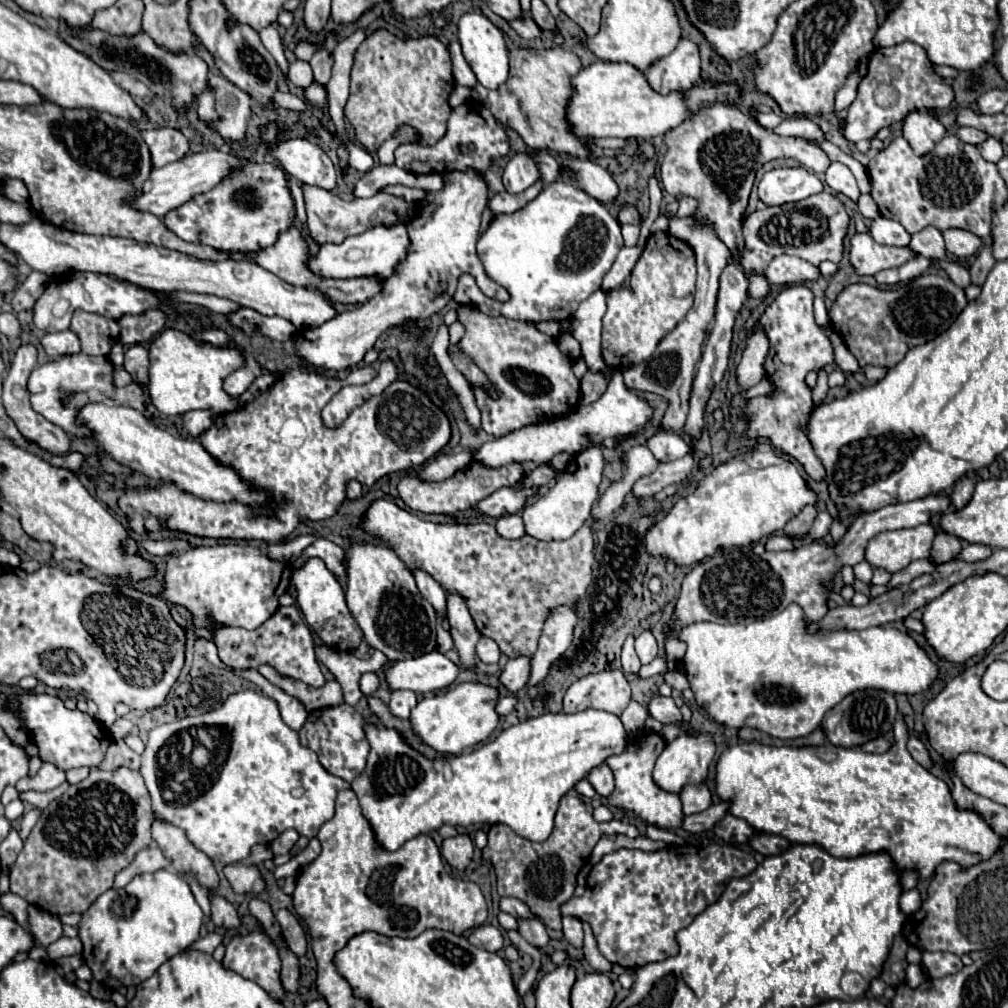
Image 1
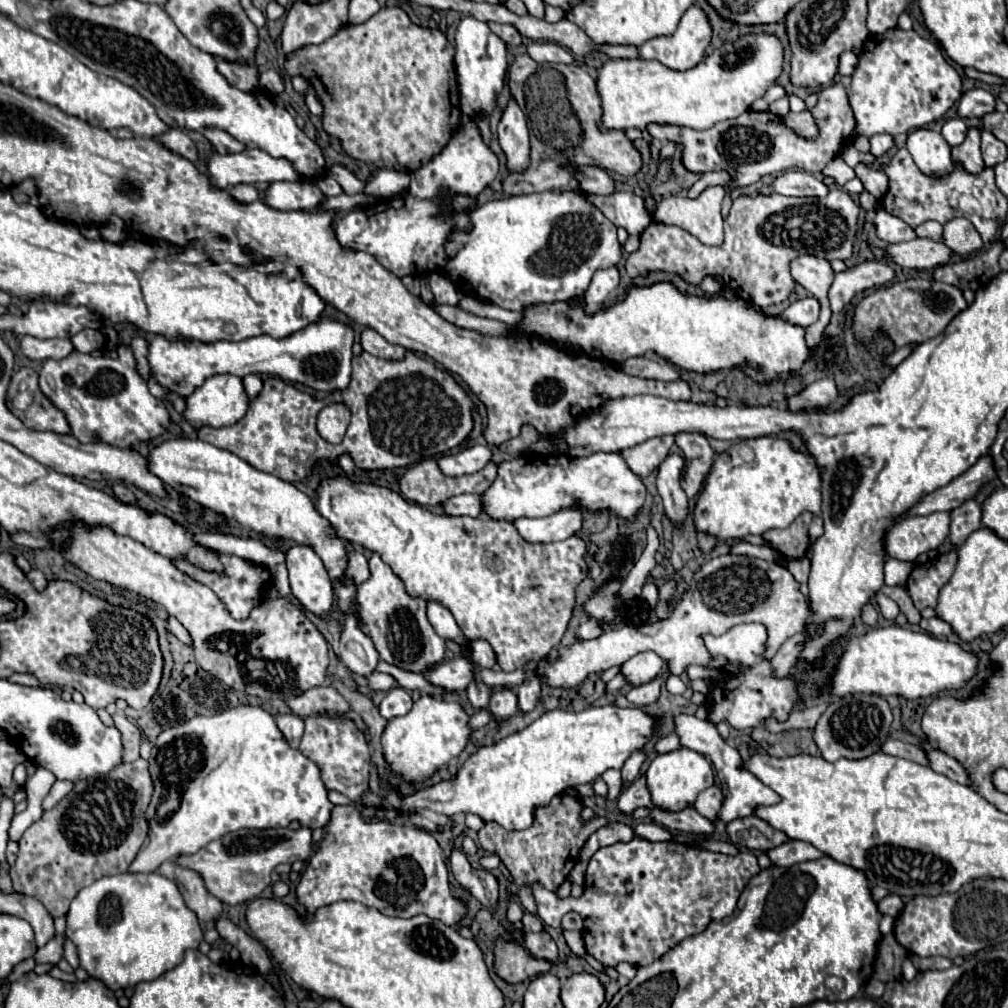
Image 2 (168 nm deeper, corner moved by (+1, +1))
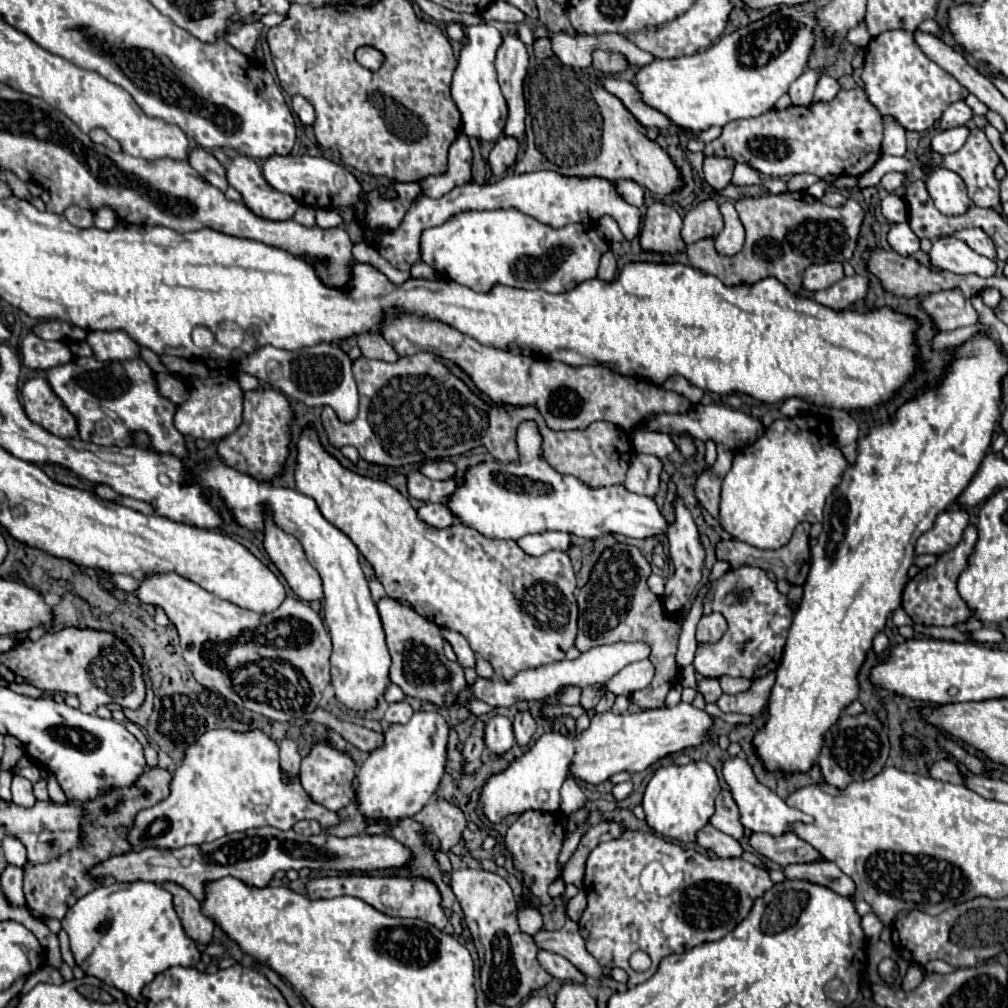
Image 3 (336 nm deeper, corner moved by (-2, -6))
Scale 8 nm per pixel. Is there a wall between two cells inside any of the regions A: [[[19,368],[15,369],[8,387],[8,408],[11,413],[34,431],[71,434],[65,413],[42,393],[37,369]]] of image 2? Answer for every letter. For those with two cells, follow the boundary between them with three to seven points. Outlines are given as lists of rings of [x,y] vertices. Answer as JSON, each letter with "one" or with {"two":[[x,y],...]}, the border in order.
{"A":"one"}

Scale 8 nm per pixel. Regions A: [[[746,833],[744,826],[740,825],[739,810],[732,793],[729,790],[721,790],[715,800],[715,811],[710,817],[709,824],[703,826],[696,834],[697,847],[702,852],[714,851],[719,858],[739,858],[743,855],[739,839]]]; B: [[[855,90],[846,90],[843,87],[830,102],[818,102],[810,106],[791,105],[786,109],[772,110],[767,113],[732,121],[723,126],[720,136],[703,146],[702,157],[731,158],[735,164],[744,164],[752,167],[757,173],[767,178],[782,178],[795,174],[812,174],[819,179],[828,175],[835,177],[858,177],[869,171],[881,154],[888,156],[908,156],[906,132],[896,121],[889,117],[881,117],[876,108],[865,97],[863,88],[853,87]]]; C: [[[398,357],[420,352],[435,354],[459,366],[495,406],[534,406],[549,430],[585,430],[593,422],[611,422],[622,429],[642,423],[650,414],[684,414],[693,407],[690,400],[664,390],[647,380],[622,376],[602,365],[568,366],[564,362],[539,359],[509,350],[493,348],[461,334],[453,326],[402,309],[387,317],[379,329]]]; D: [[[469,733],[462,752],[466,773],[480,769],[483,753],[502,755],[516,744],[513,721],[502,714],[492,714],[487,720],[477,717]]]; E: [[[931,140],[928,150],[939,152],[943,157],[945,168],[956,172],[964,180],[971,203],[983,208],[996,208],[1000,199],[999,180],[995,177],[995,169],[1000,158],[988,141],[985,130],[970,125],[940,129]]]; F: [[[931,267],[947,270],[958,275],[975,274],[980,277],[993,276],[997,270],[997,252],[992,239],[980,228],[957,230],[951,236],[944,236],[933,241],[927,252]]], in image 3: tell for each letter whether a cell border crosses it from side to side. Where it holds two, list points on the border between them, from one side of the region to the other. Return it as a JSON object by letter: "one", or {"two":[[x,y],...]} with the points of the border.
{"A":{"two":[[709,824],[711,823],[717,829],[738,839]]},"B":{"two":[[883,117],[881,119],[883,126],[880,143],[881,153]]},"C":"one","D":{"two":[[486,720],[483,734],[486,751]]},"E":{"two":[[970,126],[964,143],[956,151],[942,156]]},"F":{"two":[[951,236],[960,239],[981,255],[994,259]]}}

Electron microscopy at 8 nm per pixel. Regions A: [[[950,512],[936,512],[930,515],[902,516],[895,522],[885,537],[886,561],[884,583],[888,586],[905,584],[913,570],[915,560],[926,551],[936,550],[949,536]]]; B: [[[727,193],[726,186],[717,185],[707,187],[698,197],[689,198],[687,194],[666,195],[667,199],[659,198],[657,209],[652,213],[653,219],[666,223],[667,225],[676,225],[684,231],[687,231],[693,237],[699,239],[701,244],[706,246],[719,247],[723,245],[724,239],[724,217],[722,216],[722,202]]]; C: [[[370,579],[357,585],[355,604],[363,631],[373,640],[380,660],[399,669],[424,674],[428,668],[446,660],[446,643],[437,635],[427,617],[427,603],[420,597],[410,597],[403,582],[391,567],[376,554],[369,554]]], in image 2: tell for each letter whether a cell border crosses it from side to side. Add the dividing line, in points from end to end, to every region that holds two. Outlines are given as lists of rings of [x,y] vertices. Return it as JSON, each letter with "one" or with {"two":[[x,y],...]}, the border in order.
{"A":{"two":[[887,557],[900,559],[913,562]]},"B":"one","C":"one"}

